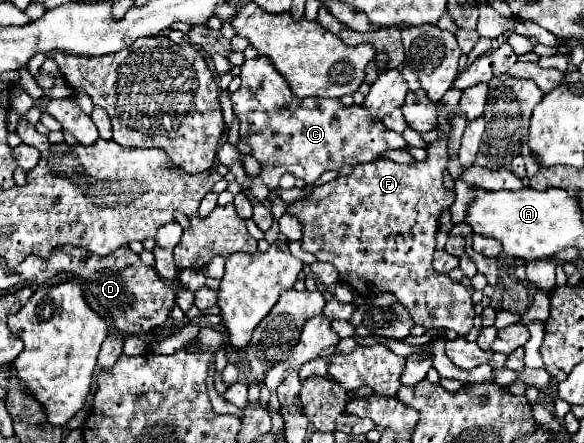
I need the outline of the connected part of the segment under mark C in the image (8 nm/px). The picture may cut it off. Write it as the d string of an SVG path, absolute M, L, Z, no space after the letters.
M257 56L253 60L245 60L241 66L241 88L231 94L233 110L240 122L240 139L247 140L253 148L255 160L261 164L261 178L269 190L279 186L279 178L283 174L293 174L301 178L305 184L313 184L323 172L339 170L341 166L353 166L361 162L373 162L381 158L381 154L389 148L405 148L407 142L401 134L391 132L383 126L381 120L373 118L361 106L345 106L341 100L333 98L297 98L293 96L287 80L279 74L273 62L265 56Z

